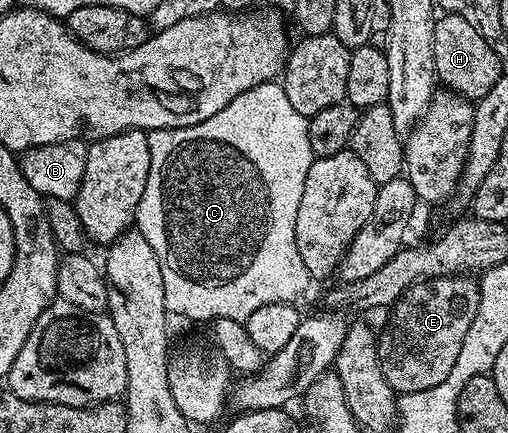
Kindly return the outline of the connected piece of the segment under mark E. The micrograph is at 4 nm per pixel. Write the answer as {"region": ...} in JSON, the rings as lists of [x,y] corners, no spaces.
{"region":[[[471,275],[432,277],[406,289],[393,306],[395,329],[380,332],[377,337],[385,383],[399,395],[429,391],[429,387],[445,383],[478,310],[479,282]]]}

